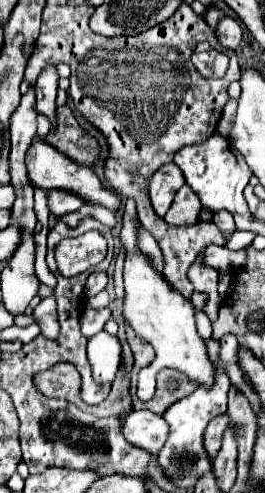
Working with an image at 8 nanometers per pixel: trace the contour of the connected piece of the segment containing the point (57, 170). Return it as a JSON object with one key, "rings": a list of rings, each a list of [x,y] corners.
{"rings":[[[35,138],[31,148],[27,150],[27,158],[25,158],[25,164],[29,168],[29,178],[31,178],[31,184],[35,188],[43,188],[43,190],[67,190],[75,196],[79,196],[83,202],[87,204],[93,204],[93,206],[105,206],[113,212],[119,210],[121,206],[121,200],[115,192],[103,188],[101,180],[95,176],[95,172],[91,168],[87,168],[85,164],[79,164],[67,156],[63,156],[57,148],[53,148],[51,144]]]}

